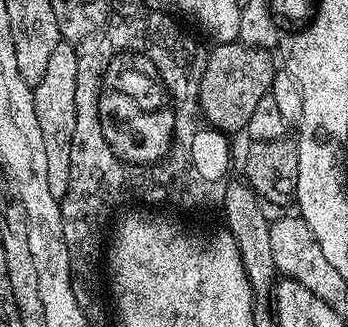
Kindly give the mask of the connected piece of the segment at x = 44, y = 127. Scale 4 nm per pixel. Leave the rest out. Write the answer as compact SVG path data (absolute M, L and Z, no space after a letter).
M62 40L53 48L45 76L33 86L33 104L37 112L37 124L41 124L41 140L45 140L45 165L49 192L63 199L69 184L71 163L71 137L75 131L75 100L77 98L77 52L69 42Z

